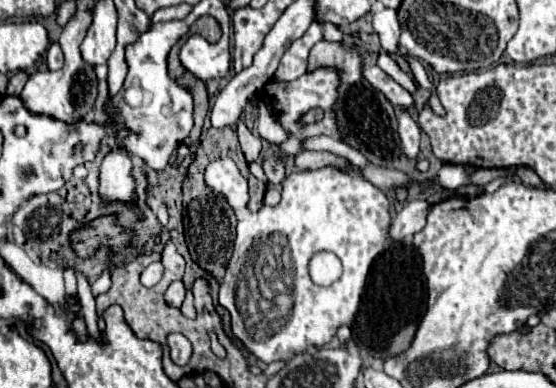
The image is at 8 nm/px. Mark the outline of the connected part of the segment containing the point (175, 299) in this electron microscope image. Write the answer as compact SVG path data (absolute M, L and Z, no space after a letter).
M173 281L167 291L165 291L165 301L173 307L181 307L185 299L185 287L183 287L183 281Z

